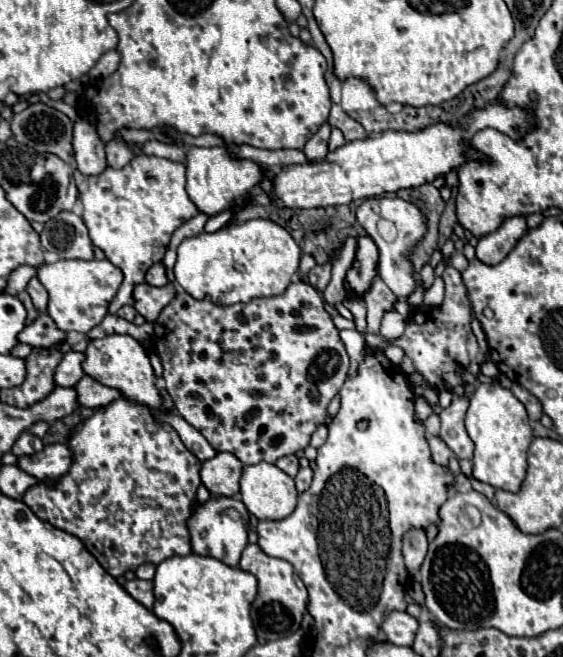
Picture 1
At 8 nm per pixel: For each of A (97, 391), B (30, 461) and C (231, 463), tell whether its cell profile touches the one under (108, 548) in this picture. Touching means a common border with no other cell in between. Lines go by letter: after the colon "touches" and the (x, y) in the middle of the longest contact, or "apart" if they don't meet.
A: touches (108, 403)
B: touches (67, 468)
C: touches (199, 473)

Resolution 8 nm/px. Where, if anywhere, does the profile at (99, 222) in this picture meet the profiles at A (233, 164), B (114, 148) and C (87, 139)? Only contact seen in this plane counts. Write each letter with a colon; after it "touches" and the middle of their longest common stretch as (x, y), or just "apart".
A: touches (185, 175)
B: touches (123, 166)
C: touches (97, 174)

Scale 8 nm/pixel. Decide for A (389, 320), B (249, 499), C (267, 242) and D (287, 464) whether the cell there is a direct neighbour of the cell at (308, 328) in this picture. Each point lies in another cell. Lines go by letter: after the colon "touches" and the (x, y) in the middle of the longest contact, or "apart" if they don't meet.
A: apart
B: touches (260, 462)
C: touches (229, 304)
D: touches (284, 456)

